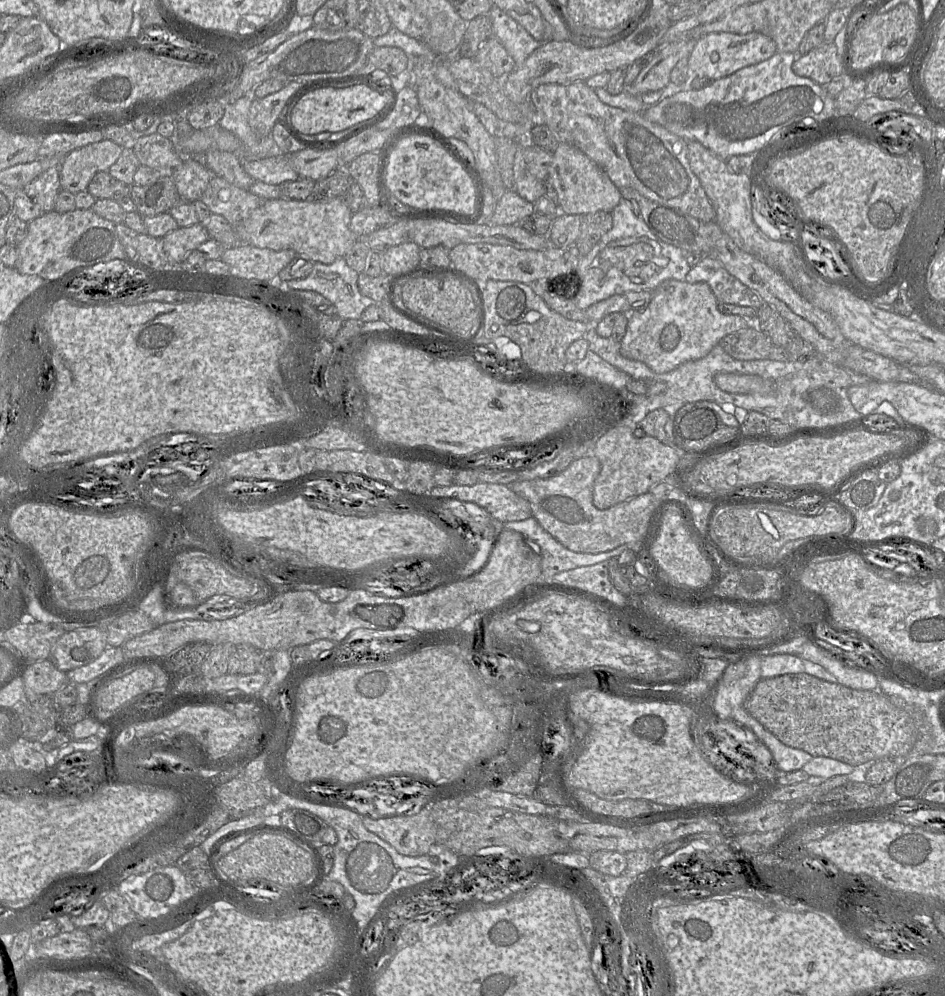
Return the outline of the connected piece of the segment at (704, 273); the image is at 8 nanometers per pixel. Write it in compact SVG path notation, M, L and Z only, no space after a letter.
M704 255L686 275L688 283L707 283L718 302L759 309L763 302L756 292L731 275L715 257Z

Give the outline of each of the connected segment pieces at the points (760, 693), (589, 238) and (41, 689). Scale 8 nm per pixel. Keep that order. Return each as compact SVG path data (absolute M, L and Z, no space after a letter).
M796 673L796 674L783 674L780 676L775 676L772 678L767 678L764 680L761 680L758 682L752 693L749 695L747 700L745 701L745 708L746 710L750 713L751 716L753 716L756 720L758 720L766 729L768 729L771 733L773 733L782 743L784 743L787 746L793 747L793 748L798 748L801 750L804 750L811 754L812 756L823 756L823 757L830 757L842 762L845 762L847 764L850 764L852 766L857 766L862 763L865 763L867 761L870 761L872 759L882 759L882 758L893 758L897 756L907 756L908 753L911 751L913 748L915 742L916 742L916 728L915 728L915 723L913 719L910 717L910 715L906 712L903 711L902 709L897 708L895 705L891 704L887 699L886 695L883 694L881 691L879 691L879 678L878 678L878 686L874 690L857 690L857 689L851 689L849 687L846 687L844 685L841 685L839 683L830 683L824 680L821 680L817 677L814 677L812 675L806 674L806 673Z
M599 211L581 216L580 233L575 243L579 255L588 254L612 228L612 224L611 212Z
M50 659L29 663L23 675L25 702L52 696L70 682L66 672L58 670Z

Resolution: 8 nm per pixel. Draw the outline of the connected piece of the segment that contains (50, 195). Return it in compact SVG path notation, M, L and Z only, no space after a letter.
M51 167L27 183L22 192L35 202L42 212L54 210L55 199L61 190L59 167Z

